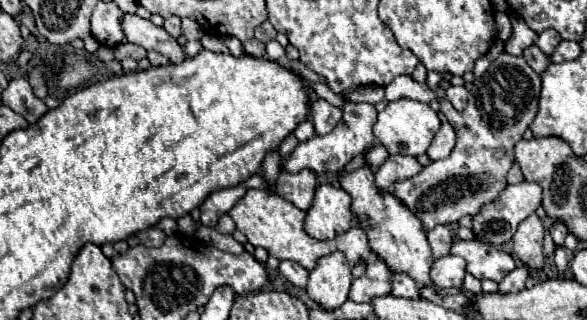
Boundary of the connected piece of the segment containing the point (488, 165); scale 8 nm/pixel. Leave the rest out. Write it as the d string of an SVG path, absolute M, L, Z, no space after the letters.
M505 52L499 54L491 62L487 72L475 80L465 110L457 112L447 98L439 98L441 112L447 116L447 120L457 132L457 144L453 152L443 160L431 162L427 168L423 168L423 172L419 172L419 176L395 184L393 194L399 196L399 200L403 200L403 204L407 204L411 212L415 212L423 220L423 226L427 230L435 228L437 224L459 222L467 214L471 216L479 214L485 204L499 200L501 192L507 188L507 172L515 162L515 144L523 140L525 130L529 128L529 124L537 114L539 92L541 92L541 76L521 56L509 56Z

